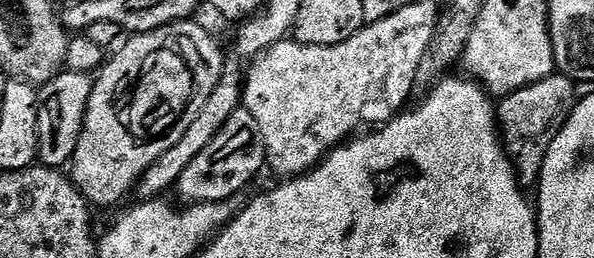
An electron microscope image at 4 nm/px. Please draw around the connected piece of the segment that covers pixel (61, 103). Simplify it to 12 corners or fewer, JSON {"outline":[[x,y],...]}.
{"outline":[[92,74],[39,87],[39,165],[64,168],[82,136]]}

